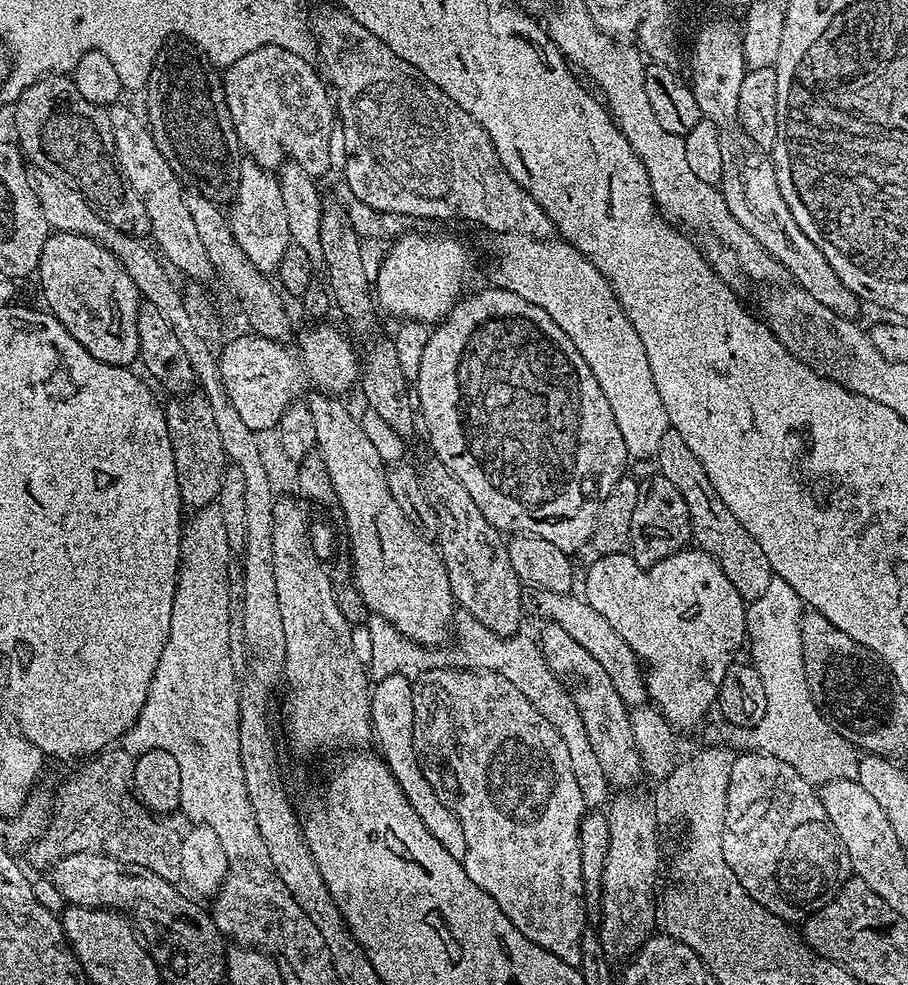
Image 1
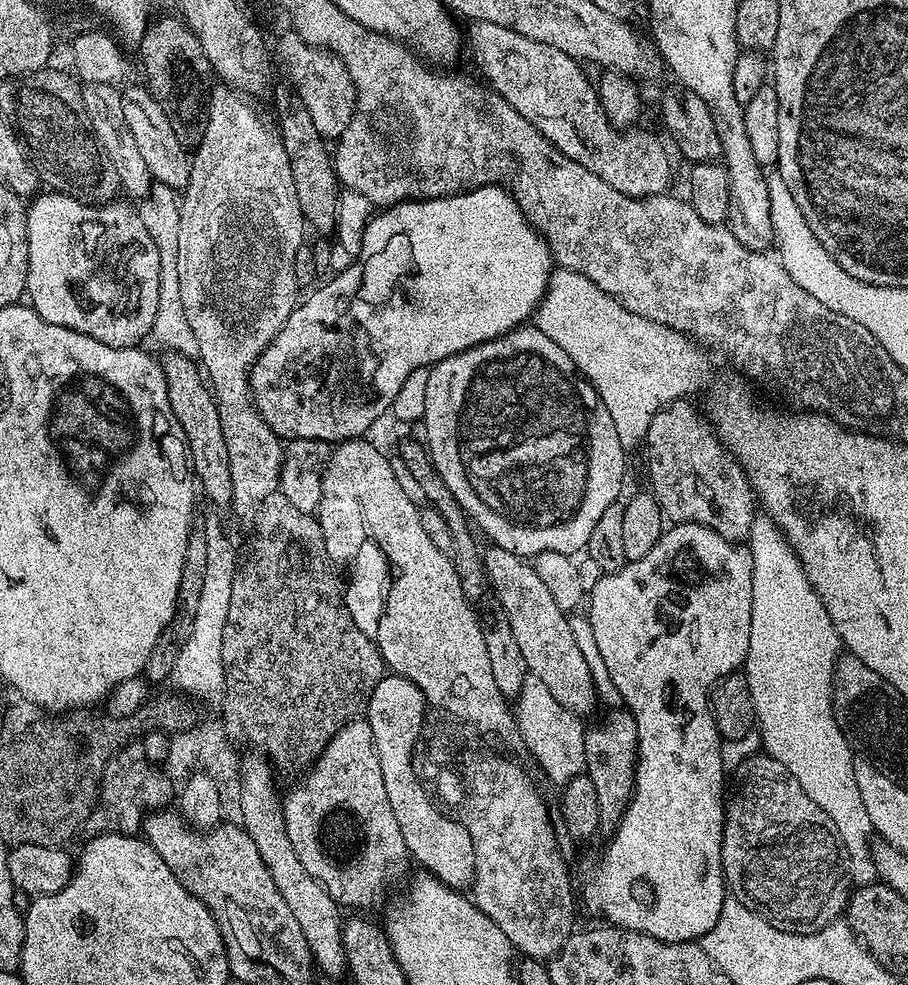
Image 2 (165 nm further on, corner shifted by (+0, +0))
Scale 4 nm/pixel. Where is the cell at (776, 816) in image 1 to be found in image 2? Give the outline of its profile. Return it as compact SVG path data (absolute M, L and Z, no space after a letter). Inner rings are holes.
M766 754L751 756L734 770L736 789L731 789L724 809L722 862L726 888L738 902L754 910L770 926L783 932L817 932L832 923L847 909L850 895L848 857L834 830L834 822L815 802L810 802L806 790L782 766Z

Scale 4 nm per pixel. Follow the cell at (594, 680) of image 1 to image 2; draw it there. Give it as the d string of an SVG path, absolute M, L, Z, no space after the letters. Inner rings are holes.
M494 543L483 549L482 559L487 583L496 591L496 600L504 607L503 619L508 621L514 638L518 641L518 650L526 658L526 666L531 675L538 679L558 698L566 710L584 718L595 704L598 704L596 687L590 666L574 642L574 630L569 613L563 612L550 595L550 589L538 578L535 567L525 557Z

